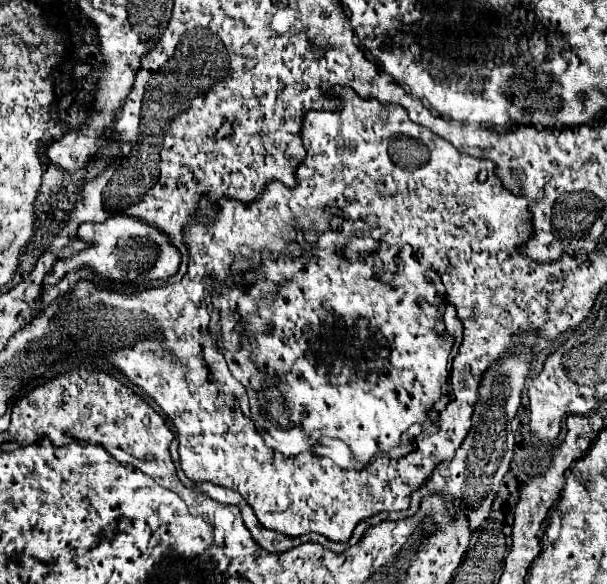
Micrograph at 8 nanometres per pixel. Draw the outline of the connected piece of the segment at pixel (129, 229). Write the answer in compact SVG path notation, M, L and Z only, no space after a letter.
M110 216L102 224L82 224L78 230L78 238L92 242L92 248L82 250L66 260L58 260L54 272L46 276L46 284L56 284L66 272L82 266L90 266L98 276L112 280L114 286L144 290L150 288L152 282L168 280L180 264L180 252L166 240L166 234L142 224L142 220L130 220L128 216Z

